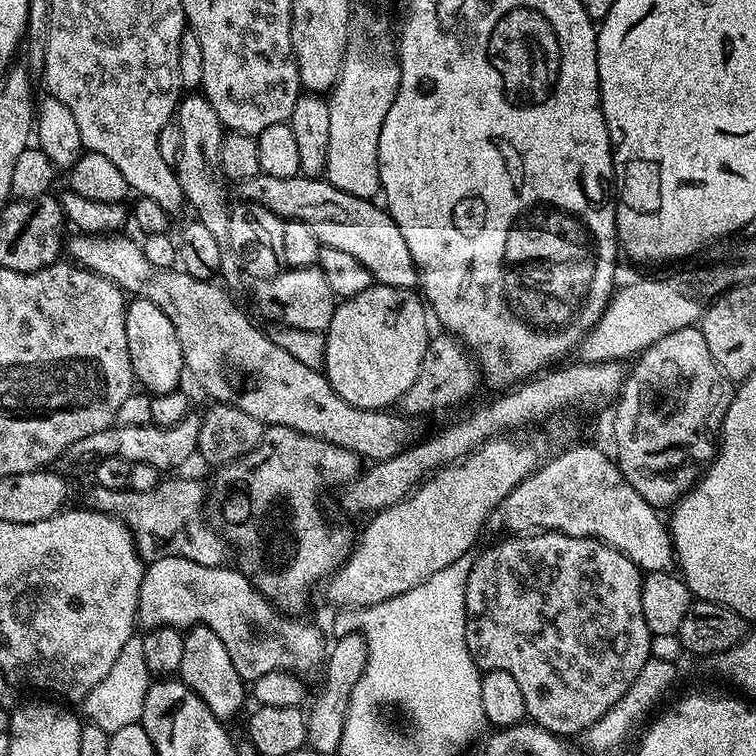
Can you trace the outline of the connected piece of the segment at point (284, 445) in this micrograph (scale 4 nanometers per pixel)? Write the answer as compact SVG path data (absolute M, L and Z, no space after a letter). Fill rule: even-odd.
M284 426L265 427L264 436L260 440L260 444L253 452L244 456L240 460L234 461L232 464L225 464L219 469L220 472L216 476L216 481L213 482L212 488L210 484L210 516L214 521L215 527L218 529L221 536L230 545L234 556L240 559L238 564L239 571L243 572L248 577L248 581L258 589L265 598L279 608L285 614L300 614L304 607L308 604L308 599L312 596L312 584L323 585L325 581L332 577L338 569L340 569L344 561L347 560L354 547L354 532L348 528L331 528L324 521L324 516L320 513L320 488L328 488L331 484L345 486L352 483L362 471L361 457L355 456L350 450L334 446L325 440L319 440L313 436L307 436L296 430L290 430Z

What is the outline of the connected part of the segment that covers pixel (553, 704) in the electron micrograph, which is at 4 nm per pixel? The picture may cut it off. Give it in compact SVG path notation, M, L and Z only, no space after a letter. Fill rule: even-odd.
M544 532L530 534L511 541L513 544L496 544L488 548L472 561L470 578L466 578L466 646L470 650L470 658L474 658L476 667L484 674L505 672L518 682L522 695L526 697L527 719L537 728L545 728L561 738L575 737L577 732L598 722L612 706L618 703L622 694L630 690L630 682L638 678L638 670L646 666L653 655L652 642L654 635L648 629L643 617L642 592L644 576L639 566L630 562L618 550L600 540L587 540L581 536L563 536L560 532Z

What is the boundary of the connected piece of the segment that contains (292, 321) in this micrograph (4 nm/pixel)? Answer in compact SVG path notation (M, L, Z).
M318 266L311 268L288 268L282 270L272 280L261 280L256 287L256 308L268 320L273 320L273 325L311 332L324 332L330 326L331 316L338 305L337 297L332 295L330 286L326 283L326 274Z

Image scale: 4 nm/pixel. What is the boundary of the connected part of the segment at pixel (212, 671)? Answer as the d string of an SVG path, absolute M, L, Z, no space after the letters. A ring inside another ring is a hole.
M203 626L187 629L184 636L184 653L180 663L179 679L183 680L206 706L210 706L210 714L214 714L221 722L229 722L240 712L246 700L246 681L234 670L234 662L230 662L230 653L222 646L222 638L214 634L214 630Z

